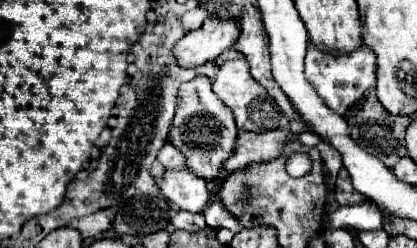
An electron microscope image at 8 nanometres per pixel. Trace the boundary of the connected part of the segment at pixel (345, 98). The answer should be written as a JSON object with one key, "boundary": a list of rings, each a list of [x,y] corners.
{"boundary":[[[310,44],[306,52],[306,62],[304,62],[306,80],[314,86],[314,90],[324,100],[324,104],[340,116],[344,116],[344,112],[356,100],[360,100],[364,92],[376,82],[374,70],[376,70],[376,56],[368,46],[362,46],[350,56],[332,56],[332,54],[322,54],[314,44]]]}

